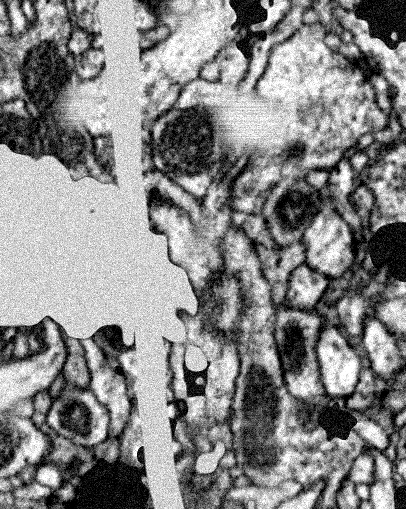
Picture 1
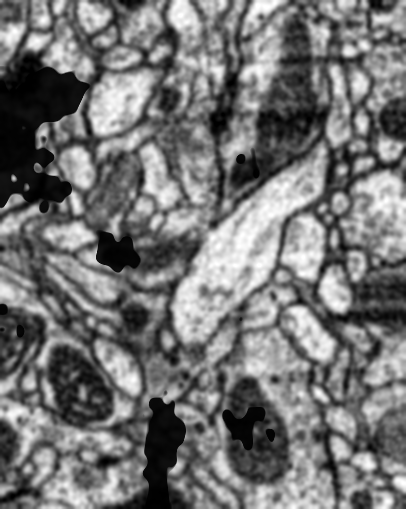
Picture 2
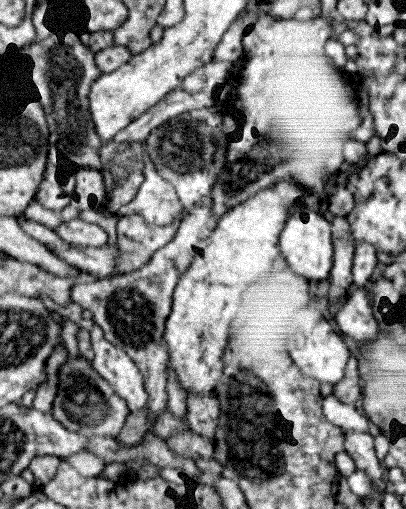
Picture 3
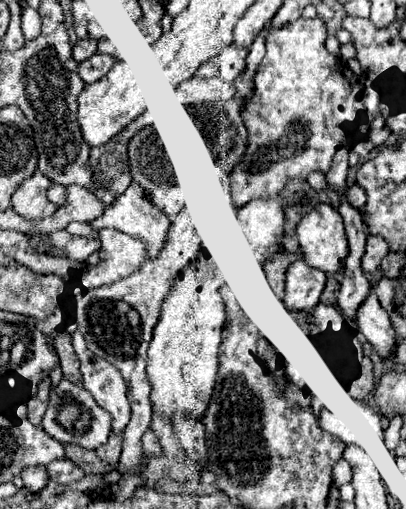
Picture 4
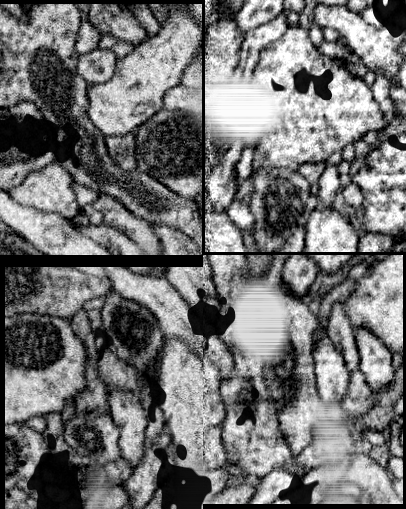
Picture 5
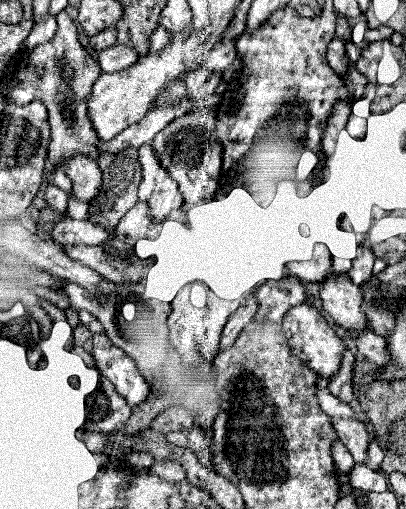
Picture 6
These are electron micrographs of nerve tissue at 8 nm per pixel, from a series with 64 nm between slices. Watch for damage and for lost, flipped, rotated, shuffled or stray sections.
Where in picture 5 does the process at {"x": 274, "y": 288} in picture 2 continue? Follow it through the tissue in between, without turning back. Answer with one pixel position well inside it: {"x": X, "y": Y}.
{"x": 300, "y": 272}

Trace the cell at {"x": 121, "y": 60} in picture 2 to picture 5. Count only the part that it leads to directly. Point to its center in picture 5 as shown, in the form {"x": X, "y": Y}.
{"x": 96, "y": 68}

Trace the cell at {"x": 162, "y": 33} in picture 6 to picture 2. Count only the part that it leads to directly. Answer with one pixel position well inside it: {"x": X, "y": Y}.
{"x": 165, "y": 47}

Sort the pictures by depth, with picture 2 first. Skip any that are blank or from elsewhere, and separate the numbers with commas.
2, 6, 3, 4, 1, 5

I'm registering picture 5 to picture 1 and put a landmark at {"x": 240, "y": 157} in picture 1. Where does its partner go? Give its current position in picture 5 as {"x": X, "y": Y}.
{"x": 233, "y": 155}

